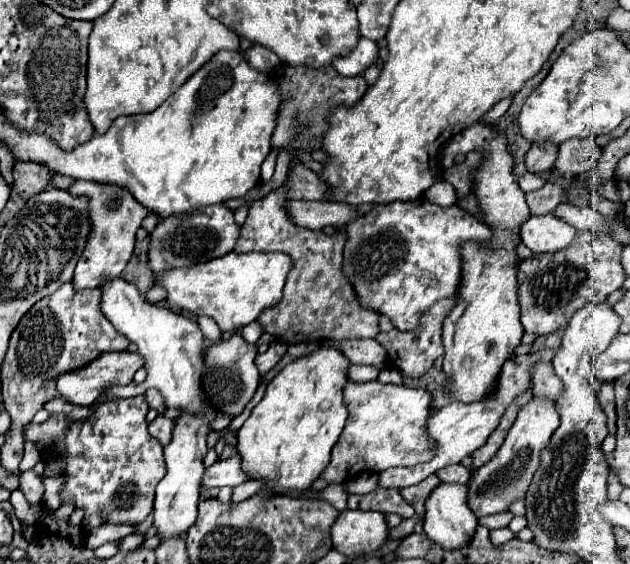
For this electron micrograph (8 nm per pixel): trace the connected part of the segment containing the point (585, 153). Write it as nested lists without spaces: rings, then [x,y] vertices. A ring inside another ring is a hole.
[[[568,140],[558,146],[556,170],[570,176],[582,176],[596,168],[602,150],[594,140]]]

